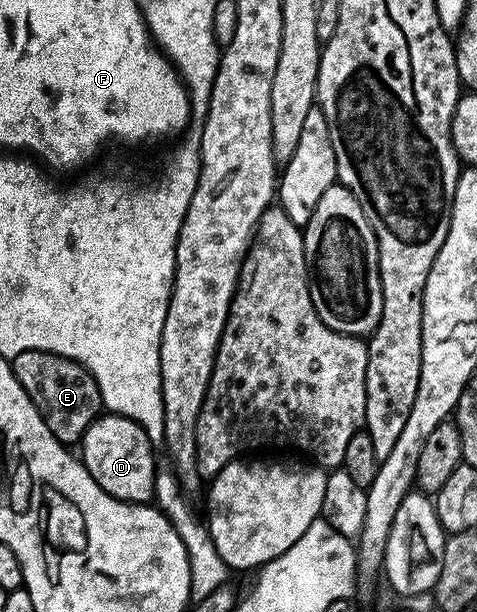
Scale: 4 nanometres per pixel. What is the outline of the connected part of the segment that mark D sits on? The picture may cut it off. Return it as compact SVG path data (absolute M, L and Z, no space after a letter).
M111 413L101 414L93 419L78 444L79 458L90 477L94 477L94 481L98 481L98 485L102 485L102 489L110 493L110 497L127 503L153 502L158 464L152 451L154 444L134 420Z

